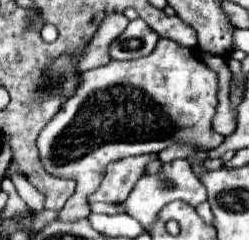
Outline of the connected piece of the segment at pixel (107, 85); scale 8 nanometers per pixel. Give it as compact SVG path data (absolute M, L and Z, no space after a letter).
M161 39L151 55L131 61L109 61L103 67L89 69L81 75L75 93L63 103L59 113L41 131L37 145L39 157L47 173L59 177L71 177L77 181L73 197L59 213L63 221L75 221L89 215L89 195L95 193L103 181L105 167L129 155L159 153L161 149L185 141L195 149L215 149L223 143L223 135L213 133L211 119L217 107L217 77L189 47L181 47L171 39Z

